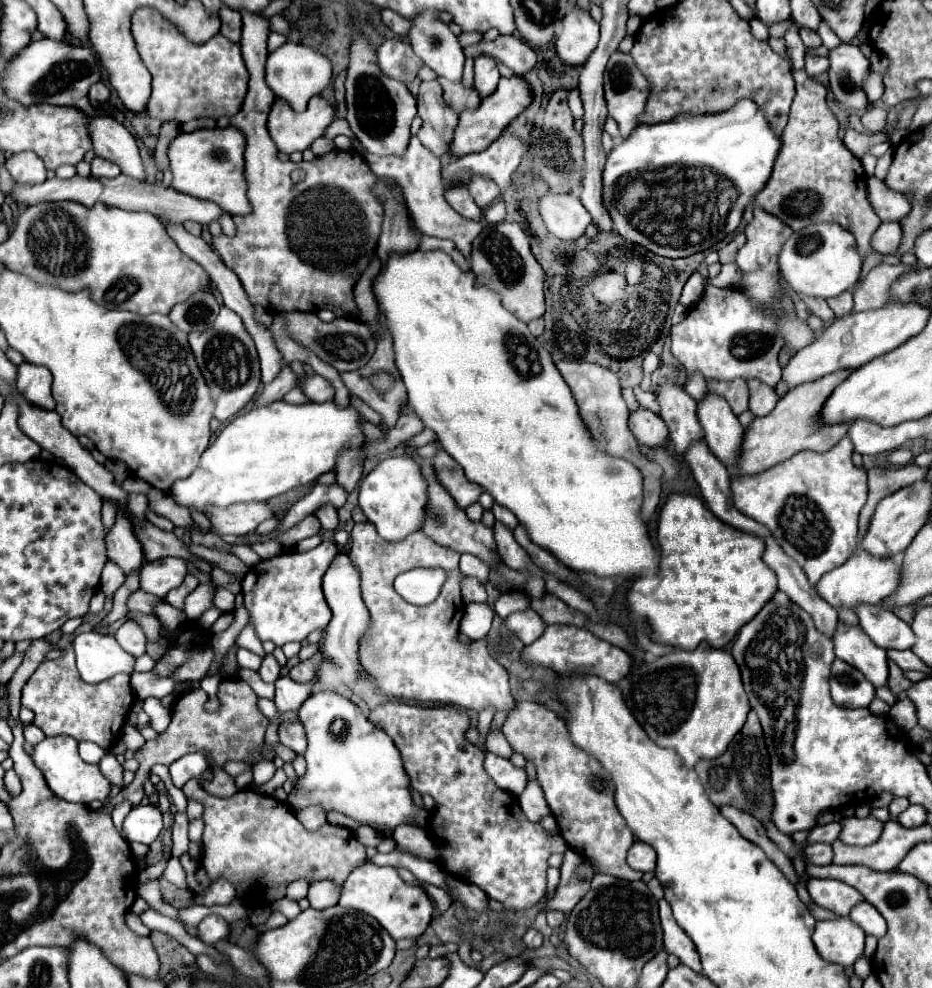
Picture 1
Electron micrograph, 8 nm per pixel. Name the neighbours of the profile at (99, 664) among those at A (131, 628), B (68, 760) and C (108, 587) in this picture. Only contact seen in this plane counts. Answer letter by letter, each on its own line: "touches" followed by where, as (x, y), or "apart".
A: touches (122, 647)
B: apart
C: apart

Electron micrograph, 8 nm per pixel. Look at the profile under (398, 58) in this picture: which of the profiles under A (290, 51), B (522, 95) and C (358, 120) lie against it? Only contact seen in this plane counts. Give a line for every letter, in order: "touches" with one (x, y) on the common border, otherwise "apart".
A: apart
B: apart
C: touches (385, 73)

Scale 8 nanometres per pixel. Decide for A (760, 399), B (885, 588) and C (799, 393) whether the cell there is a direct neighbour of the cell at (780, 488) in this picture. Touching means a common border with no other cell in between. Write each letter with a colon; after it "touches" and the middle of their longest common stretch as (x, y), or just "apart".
A: apart
B: touches (835, 568)
C: touches (789, 458)

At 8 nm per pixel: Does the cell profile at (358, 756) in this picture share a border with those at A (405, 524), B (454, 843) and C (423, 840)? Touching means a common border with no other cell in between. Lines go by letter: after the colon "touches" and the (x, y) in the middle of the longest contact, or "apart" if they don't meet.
A: apart
B: touches (400, 754)
C: touches (411, 825)

